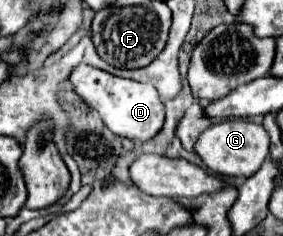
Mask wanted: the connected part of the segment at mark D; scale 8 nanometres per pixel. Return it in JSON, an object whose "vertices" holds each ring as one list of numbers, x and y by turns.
{"vertices":[[81,64,71,74,71,84,75,92,99,112,101,120,107,124,107,128,121,138,129,138,133,142,149,142,155,138,165,122,165,106,157,94,157,90,147,82,135,82,127,78,117,78,113,74,107,74,103,70,91,68,87,64]]}

